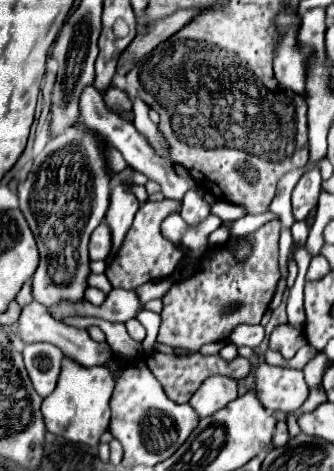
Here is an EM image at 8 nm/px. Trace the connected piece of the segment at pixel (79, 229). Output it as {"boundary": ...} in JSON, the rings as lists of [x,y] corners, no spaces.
{"boundary":[[[68,128],[58,138],[52,138],[44,150],[34,158],[32,170],[24,184],[18,186],[18,198],[20,198],[20,210],[36,238],[38,250],[40,250],[40,264],[32,278],[32,294],[34,300],[38,300],[44,306],[56,304],[56,300],[68,298],[78,300],[84,296],[86,276],[90,272],[88,264],[88,240],[94,228],[104,220],[104,214],[110,204],[110,176],[106,170],[106,162],[102,158],[102,137],[90,130],[76,130]]]}

